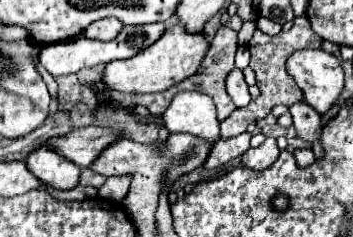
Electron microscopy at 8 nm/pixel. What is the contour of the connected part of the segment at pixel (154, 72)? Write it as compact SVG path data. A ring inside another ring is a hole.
M180 23L168 25L164 35L158 39L158 43L150 45L150 49L122 61L110 61L104 67L102 83L106 91L120 91L126 95L140 95L140 93L162 93L170 89L172 85L184 81L186 77L194 75L200 67L200 61L204 59L208 51L208 41L202 35L186 33L186 29Z

